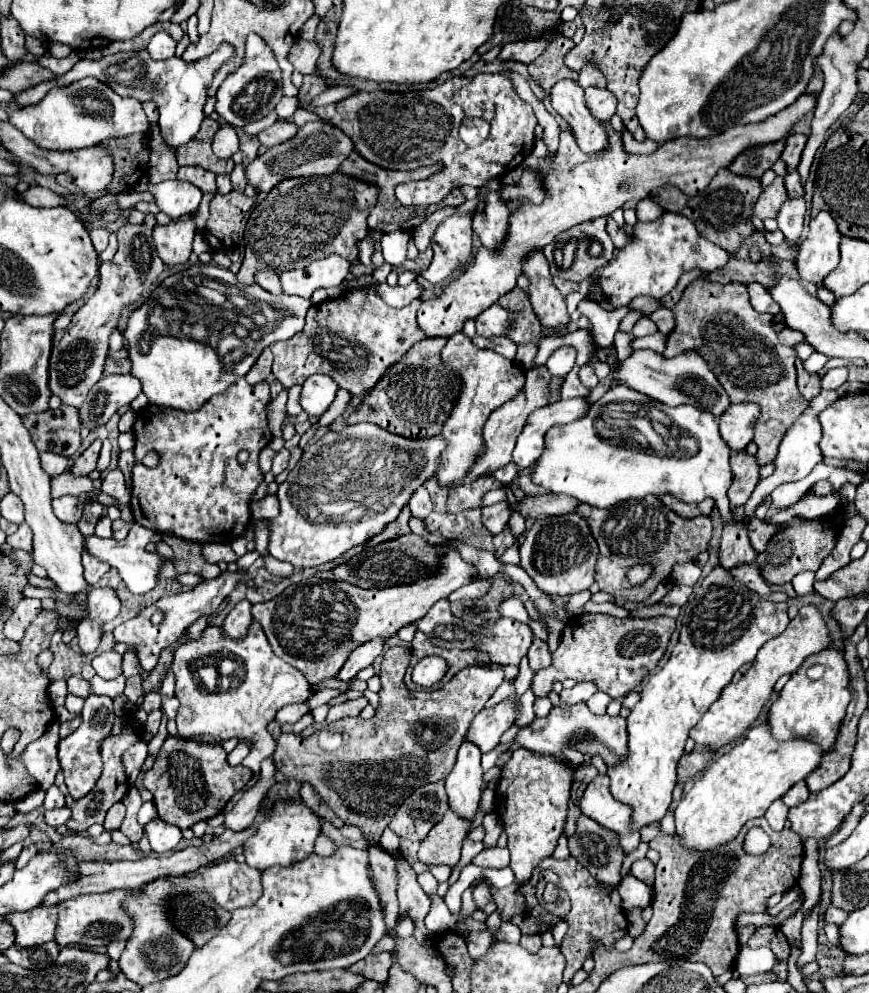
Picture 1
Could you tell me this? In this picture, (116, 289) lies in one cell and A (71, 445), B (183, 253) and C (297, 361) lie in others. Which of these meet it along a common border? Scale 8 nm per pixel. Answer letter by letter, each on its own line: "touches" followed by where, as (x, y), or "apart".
A: touches (70, 405)
B: touches (156, 250)
C: apart

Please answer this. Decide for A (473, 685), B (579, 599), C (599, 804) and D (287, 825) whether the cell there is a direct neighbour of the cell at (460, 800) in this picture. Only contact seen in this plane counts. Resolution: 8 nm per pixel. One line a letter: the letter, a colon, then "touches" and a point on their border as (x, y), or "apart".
A: touches (456, 759)
B: apart
C: apart
D: apart

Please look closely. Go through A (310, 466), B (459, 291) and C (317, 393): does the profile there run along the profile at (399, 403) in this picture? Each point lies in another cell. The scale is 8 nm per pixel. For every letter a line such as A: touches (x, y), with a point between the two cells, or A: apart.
A: touches (392, 432)
B: touches (437, 336)
C: apart

